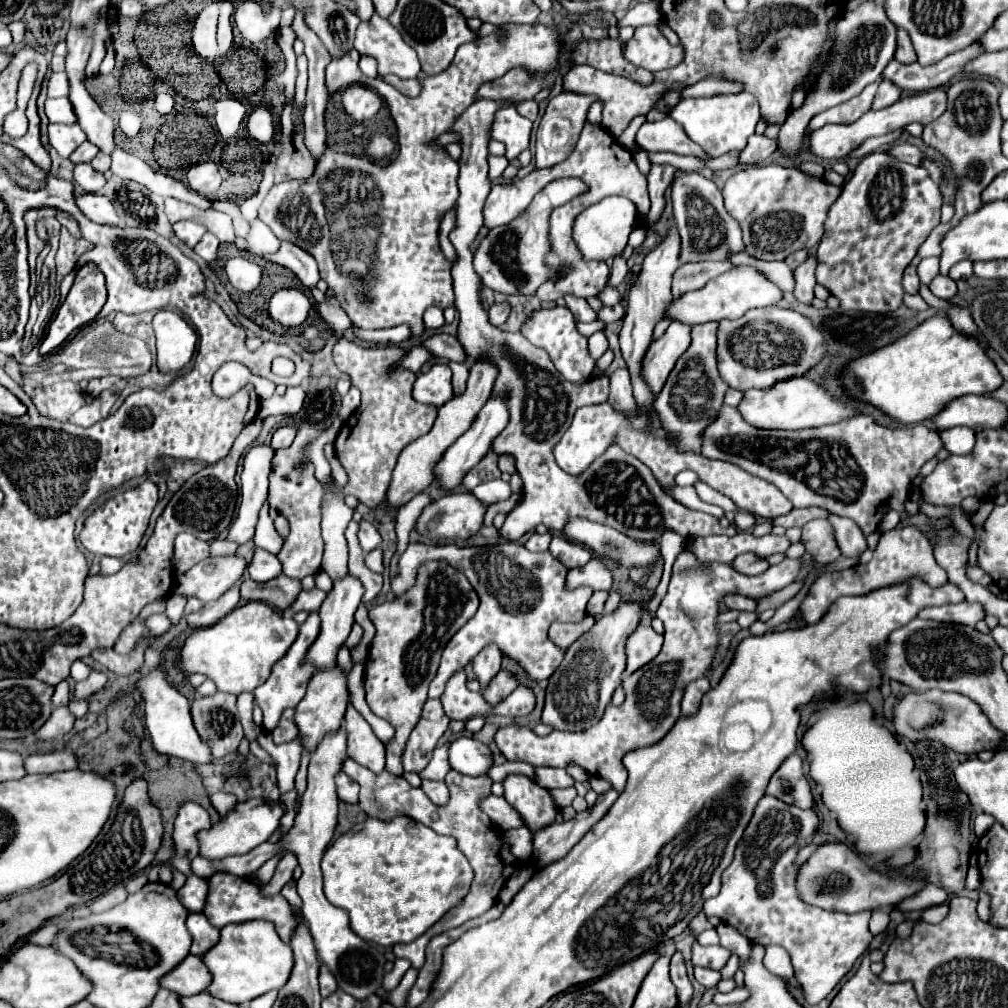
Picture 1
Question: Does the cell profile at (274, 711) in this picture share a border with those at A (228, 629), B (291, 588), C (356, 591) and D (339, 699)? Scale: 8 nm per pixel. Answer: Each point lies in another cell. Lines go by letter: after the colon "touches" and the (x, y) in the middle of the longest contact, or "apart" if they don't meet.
A: touches (278, 660)
B: apart
C: touches (315, 639)
D: touches (306, 690)

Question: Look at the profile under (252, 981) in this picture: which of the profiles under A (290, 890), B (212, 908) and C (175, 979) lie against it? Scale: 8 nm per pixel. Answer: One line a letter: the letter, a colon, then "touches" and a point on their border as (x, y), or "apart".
A: apart
B: touches (260, 919)
C: touches (209, 972)

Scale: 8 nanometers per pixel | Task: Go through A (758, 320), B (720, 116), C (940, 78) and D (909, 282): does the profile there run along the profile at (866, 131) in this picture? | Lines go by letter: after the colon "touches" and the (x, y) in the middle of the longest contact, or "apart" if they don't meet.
A: apart
B: apart
C: touches (924, 91)
D: apart

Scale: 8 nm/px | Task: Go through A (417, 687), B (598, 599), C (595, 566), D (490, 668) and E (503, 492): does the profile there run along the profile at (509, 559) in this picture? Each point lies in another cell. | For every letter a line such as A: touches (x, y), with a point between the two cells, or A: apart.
A: touches (464, 624)
B: touches (587, 603)
C: touches (577, 587)
D: touches (487, 645)
E: apart

